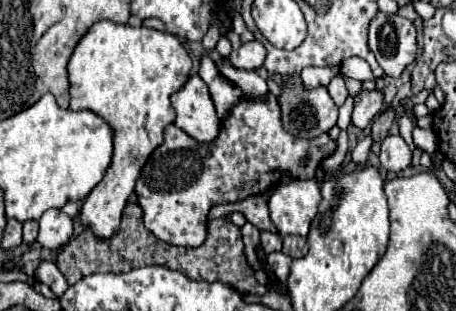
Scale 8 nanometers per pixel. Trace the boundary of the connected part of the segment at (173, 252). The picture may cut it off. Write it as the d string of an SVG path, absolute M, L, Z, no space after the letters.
M127 203L121 219L121 229L111 239L97 239L89 229L85 229L79 237L69 241L57 255L57 267L65 275L67 283L73 285L81 277L93 275L93 273L127 273L129 269L139 269L145 265L165 265L169 269L177 269L185 273L191 279L203 279L203 281L221 281L225 285L235 287L237 291L263 295L267 289L257 283L253 277L253 269L247 265L243 255L243 241L241 231L237 225L233 225L227 217L211 219L207 239L203 245L191 249L191 247L177 247L163 243L161 239L153 237L143 225L143 211L137 203Z

